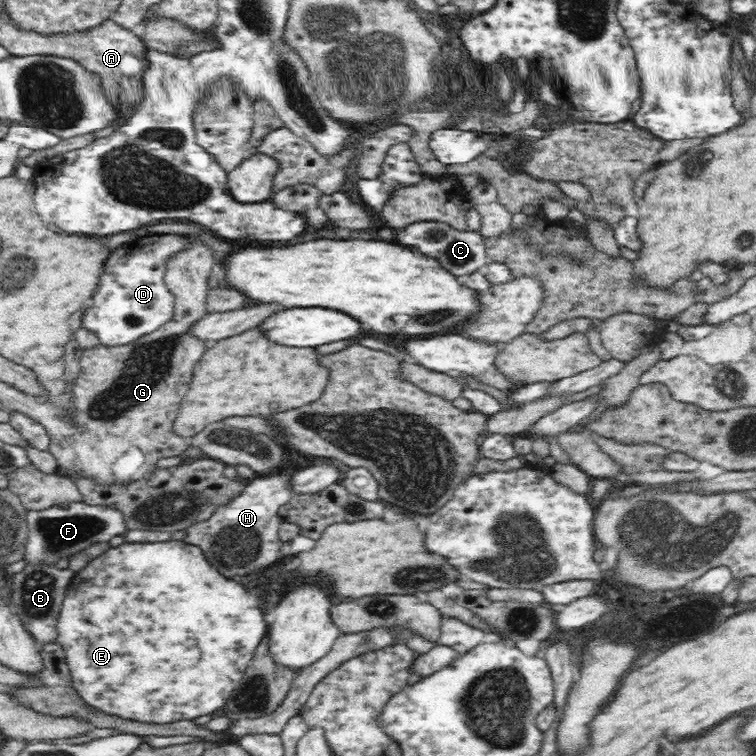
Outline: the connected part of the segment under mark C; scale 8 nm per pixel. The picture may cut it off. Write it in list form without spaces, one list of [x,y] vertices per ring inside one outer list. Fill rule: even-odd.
[[[444,221],[410,223],[404,230],[396,232],[396,240],[398,240],[398,244],[418,248],[426,256],[440,260],[440,264],[444,264],[444,268],[448,268],[448,272],[452,272],[454,276],[458,277],[478,272],[480,268],[489,263],[485,240],[478,231],[455,229]]]

